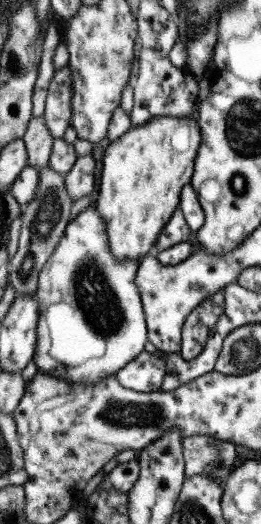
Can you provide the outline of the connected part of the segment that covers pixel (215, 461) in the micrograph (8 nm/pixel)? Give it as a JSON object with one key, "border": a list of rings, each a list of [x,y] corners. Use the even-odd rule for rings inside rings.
{"border":[[[192,435],[181,440],[181,447],[184,461],[184,479],[189,479],[198,473],[208,474],[212,476],[214,481],[220,481],[220,486],[223,487],[224,481],[237,464],[235,445],[229,441],[221,441],[207,435]]]}

